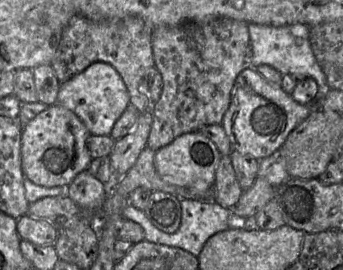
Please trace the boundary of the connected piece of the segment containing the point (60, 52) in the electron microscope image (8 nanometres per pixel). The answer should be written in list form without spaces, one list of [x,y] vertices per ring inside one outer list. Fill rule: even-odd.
[[[75,16],[62,33],[51,66],[59,82],[64,83],[94,62],[110,64],[122,77],[129,93],[130,104],[142,113],[149,101],[149,74],[155,68],[151,45],[153,29],[138,16],[105,21]]]

